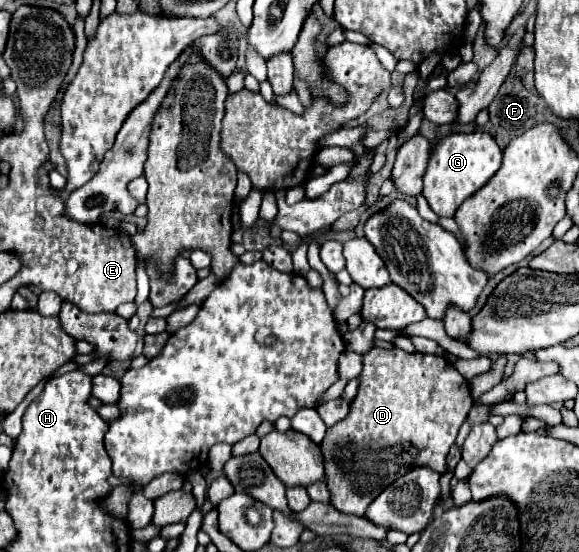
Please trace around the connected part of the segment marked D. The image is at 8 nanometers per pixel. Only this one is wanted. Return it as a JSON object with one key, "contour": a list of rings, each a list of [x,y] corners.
{"contour":[[[373,347],[367,355],[363,355],[363,371],[359,379],[361,385],[357,397],[351,403],[351,413],[343,421],[329,427],[325,439],[319,445],[325,463],[327,487],[331,491],[329,503],[337,511],[353,515],[363,515],[369,503],[383,491],[383,487],[391,485],[397,477],[415,467],[429,465],[433,471],[445,473],[449,447],[453,445],[461,423],[473,407],[469,383],[451,363],[435,355],[409,355],[401,349]]]}

